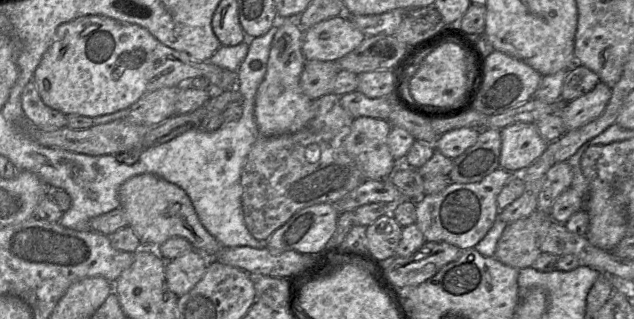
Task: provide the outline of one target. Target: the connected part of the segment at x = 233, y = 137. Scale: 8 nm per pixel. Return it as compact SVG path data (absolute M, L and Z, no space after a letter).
M243 101L242 104L242 109L243 109L243 114L242 117L232 123L228 123L225 126L220 127L219 129L215 130L214 132L202 132L198 128L189 130L182 135L176 137L175 139L158 145L154 146L148 149L142 150L141 154L138 156L133 156L133 155L113 155L113 156L124 156L123 161L124 163L134 163L135 161L139 161L136 163L137 167L133 168L133 170L138 170L140 172L135 172L135 173L140 173L141 174L153 174L161 179L166 180L167 182L170 182L172 184L175 184L176 186L180 187L182 190L186 192L188 197L190 198L192 205L194 207L194 210L201 222L201 224L205 227L205 229L221 244L222 247L238 247L238 246L249 246L255 249L262 249L264 248L264 240L257 240L255 239L250 232L248 231L245 222L244 222L244 216L243 216L243 211L242 211L242 186L240 182L241 178L241 171L242 168L246 162L246 158L251 150L252 145L256 142L258 137L260 136L259 130L255 121L254 117L254 106L255 104L251 104L251 101Z

